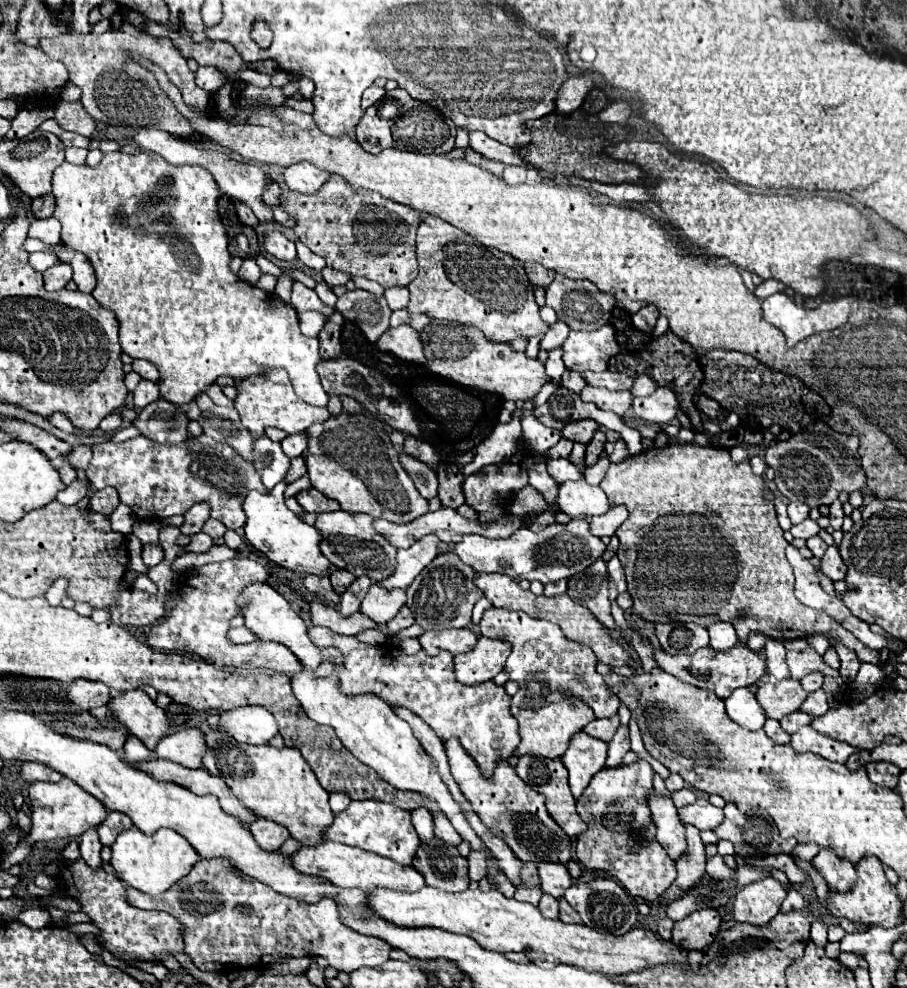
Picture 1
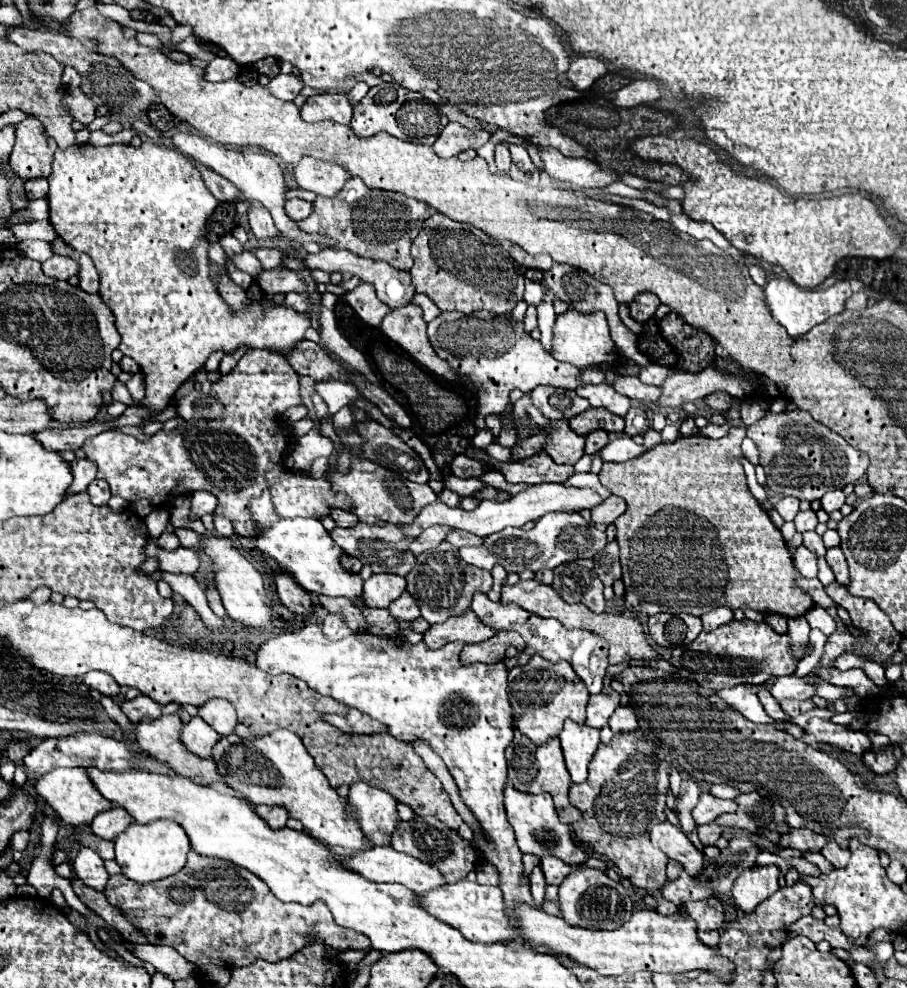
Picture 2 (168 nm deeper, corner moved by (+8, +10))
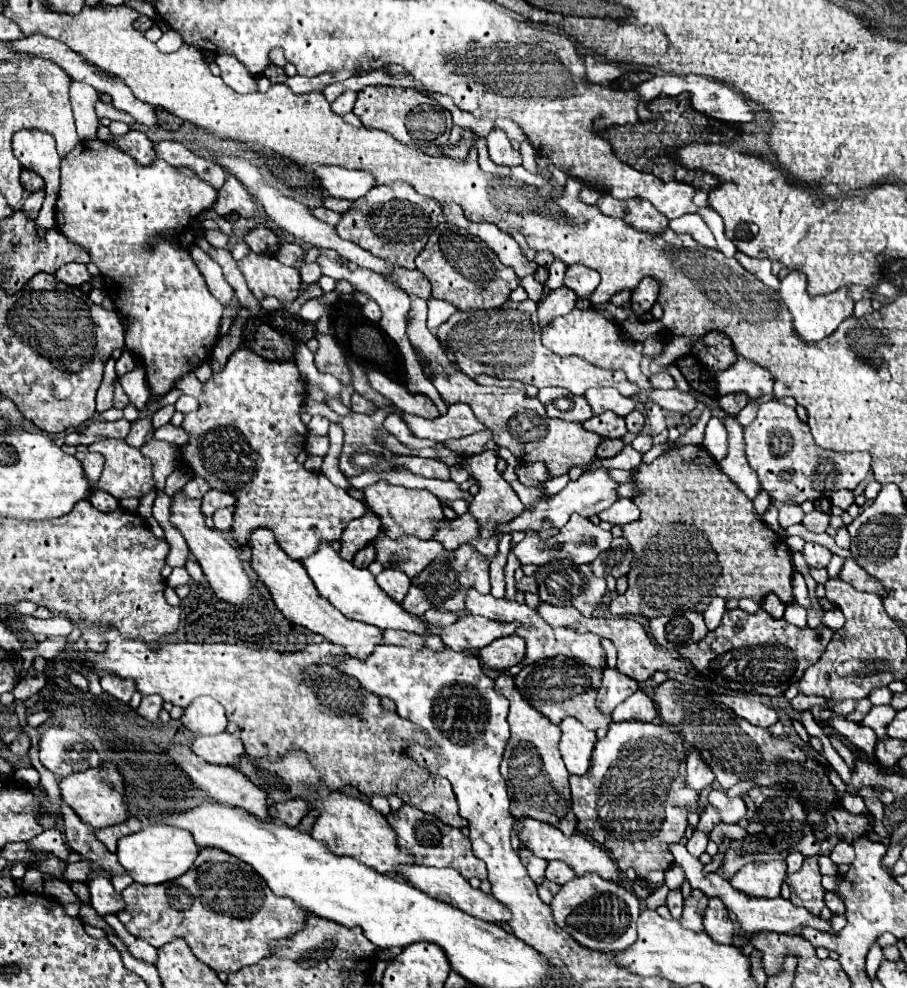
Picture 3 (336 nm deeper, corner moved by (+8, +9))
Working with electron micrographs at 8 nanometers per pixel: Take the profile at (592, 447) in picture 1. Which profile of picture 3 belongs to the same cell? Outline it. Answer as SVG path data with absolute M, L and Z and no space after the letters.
M602 439L602 443L596 449L596 457L612 457L620 453L622 447L624 447L622 439Z

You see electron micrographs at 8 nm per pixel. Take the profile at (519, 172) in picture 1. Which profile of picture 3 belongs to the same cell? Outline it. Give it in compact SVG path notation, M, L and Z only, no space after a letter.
M492 129L492 131L490 131L490 135L486 137L486 141L488 141L490 159L492 159L496 165L514 167L514 165L520 165L520 163L522 163L520 151L512 149L510 139L506 137L506 133L504 133L504 131L500 131L500 129Z

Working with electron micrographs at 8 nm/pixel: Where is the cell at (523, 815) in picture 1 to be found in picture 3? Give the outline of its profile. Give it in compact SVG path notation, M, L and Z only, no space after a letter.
M518 817L516 823L520 825L520 829L518 829L518 839L520 839L520 843L522 843L526 849L530 849L536 857L542 857L542 859L546 859L546 861L558 859L558 861L570 865L576 875L584 875L586 871L592 871L592 873L598 873L600 877L604 877L604 879L608 879L608 881L616 881L616 883L620 881L618 869L616 869L614 861L610 859L610 855L608 855L602 847L598 847L596 843L588 841L584 835L574 833L574 835L566 837L566 835L564 835L560 829L556 829L554 825L536 821L536 819L532 819L532 817Z

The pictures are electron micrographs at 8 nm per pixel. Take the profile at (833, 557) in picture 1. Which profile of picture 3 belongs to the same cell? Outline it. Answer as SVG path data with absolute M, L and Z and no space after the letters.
M850 557L844 561L844 567L842 567L842 571L840 571L840 579L846 581L846 583L850 583L850 585L852 585L854 589L858 589L858 591L876 593L876 595L882 595L882 593L884 593L884 589L880 587L880 583L878 583L876 579L872 579L864 569L860 569L860 567L856 565L856 561L850 559Z

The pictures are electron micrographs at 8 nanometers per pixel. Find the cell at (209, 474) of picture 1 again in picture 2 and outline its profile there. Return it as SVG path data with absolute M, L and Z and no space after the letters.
M246 350L238 364L212 384L210 394L224 406L224 414L218 420L182 422L176 430L158 430L148 442L138 442L134 436L118 430L102 432L86 440L82 446L86 458L98 464L98 478L110 484L112 496L120 496L126 502L148 498L154 506L160 506L176 498L176 492L206 490L218 498L216 514L230 518L236 534L248 538L256 538L258 532L248 502L258 498L264 488L270 490L274 510L282 518L310 516L322 520L332 508L352 512L350 498L334 492L326 478L310 478L284 466L296 440L290 426L284 426L280 418L286 408L302 404L302 398L298 374L286 364L282 354L272 350Z

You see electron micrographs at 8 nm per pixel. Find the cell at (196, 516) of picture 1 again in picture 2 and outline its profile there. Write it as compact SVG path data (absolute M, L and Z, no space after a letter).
M194 492L192 494L192 512L190 518L200 518L204 514L214 514L218 498L212 492Z

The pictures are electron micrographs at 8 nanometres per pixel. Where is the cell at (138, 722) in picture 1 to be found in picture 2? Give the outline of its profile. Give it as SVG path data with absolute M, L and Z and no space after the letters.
M166 714L166 716L160 716L158 720L142 720L140 724L136 724L136 738L138 738L140 748L146 750L156 760L168 764L178 776L186 776L202 786L212 786L212 784L222 782L222 776L220 776L214 760L204 760L204 758L192 754L190 750L186 750L180 740L180 732L182 732L182 722L180 722L178 714Z

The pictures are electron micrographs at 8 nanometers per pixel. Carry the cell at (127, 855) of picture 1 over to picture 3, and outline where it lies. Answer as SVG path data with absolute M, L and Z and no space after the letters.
M144 825L140 831L122 837L118 841L116 853L118 853L120 865L136 883L156 885L184 875L192 867L198 851L200 849L196 847L192 835L184 829L170 827L170 825Z

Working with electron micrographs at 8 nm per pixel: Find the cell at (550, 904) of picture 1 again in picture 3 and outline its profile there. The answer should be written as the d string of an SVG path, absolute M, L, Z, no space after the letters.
M522 849L522 851L520 851L520 859L522 859L524 867L528 869L530 879L538 885L538 883L544 879L544 869L546 869L548 861L544 861L544 859L540 859L540 857L532 855L528 849Z

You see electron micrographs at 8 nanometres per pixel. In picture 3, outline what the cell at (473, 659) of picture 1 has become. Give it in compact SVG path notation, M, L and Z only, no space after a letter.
M508 635L492 641L488 647L478 651L478 659L486 669L506 671L512 665L520 663L526 651L526 643L518 635Z

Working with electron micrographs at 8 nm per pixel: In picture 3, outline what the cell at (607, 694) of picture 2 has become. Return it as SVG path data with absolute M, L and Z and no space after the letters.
M604 669L602 685L598 689L596 707L604 715L610 715L614 711L614 707L620 705L626 697L630 697L636 689L638 689L638 683L634 679L618 673L616 669Z

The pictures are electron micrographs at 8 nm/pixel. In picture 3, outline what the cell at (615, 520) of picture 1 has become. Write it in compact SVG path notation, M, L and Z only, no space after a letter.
M618 499L612 507L608 507L598 517L600 517L600 521L608 521L612 525L624 525L624 523L636 521L640 517L640 511L630 499Z

